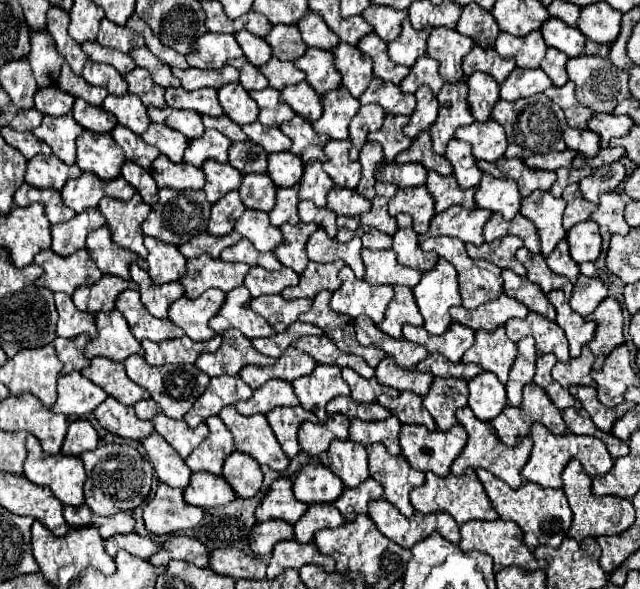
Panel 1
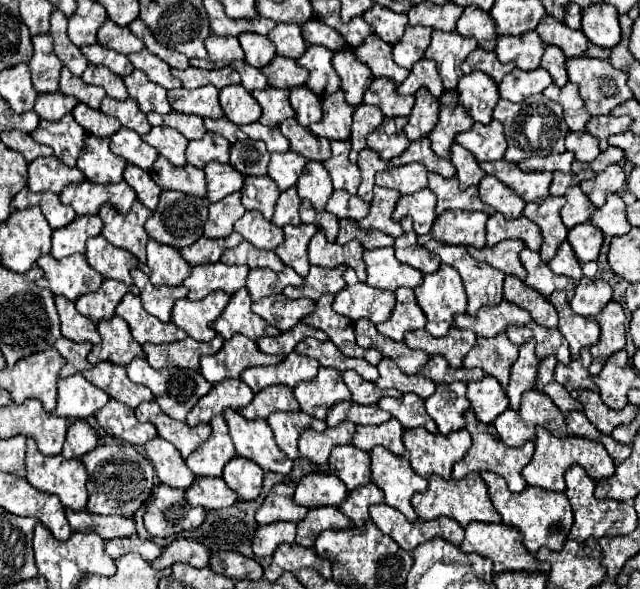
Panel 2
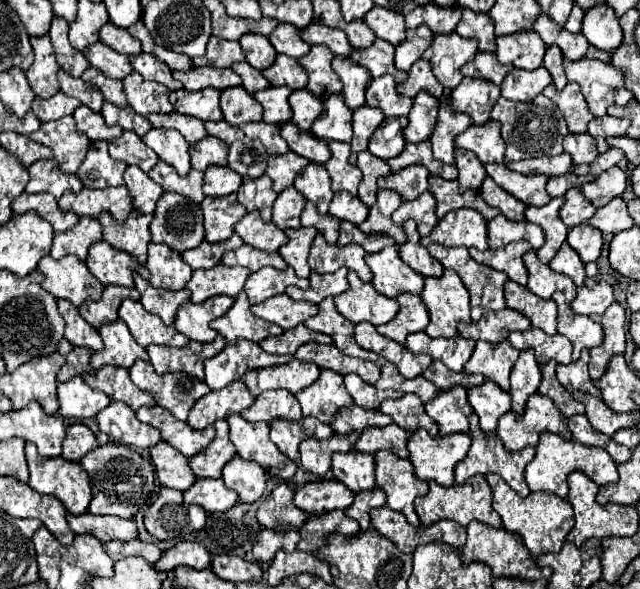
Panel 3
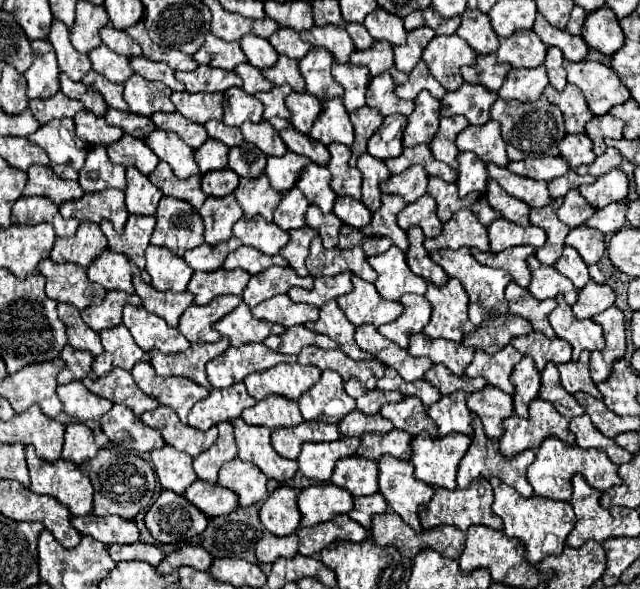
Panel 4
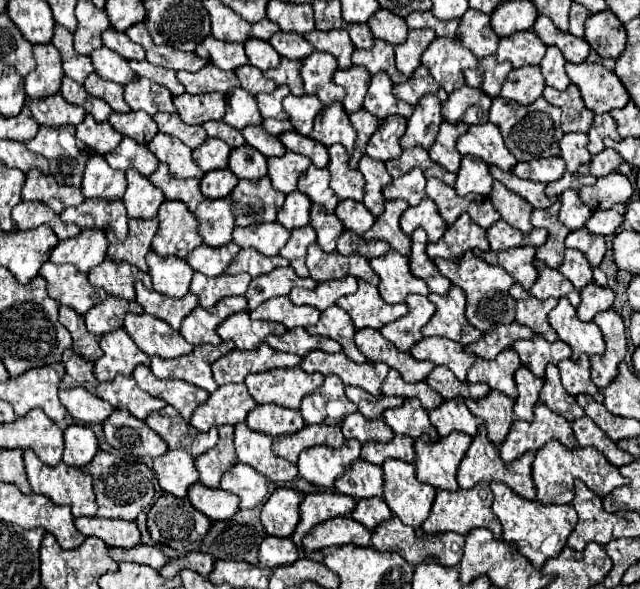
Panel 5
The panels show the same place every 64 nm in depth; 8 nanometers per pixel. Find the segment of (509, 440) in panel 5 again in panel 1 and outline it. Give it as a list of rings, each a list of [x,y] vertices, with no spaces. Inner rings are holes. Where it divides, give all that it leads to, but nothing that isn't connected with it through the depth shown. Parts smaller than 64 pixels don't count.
[[[528,384],[524,388],[520,408],[506,406],[492,420],[492,426],[498,434],[498,438],[506,446],[516,446],[522,438],[526,438],[530,434],[530,428],[534,422],[542,422],[556,436],[562,436],[566,432],[562,412],[552,404],[552,400],[548,400],[548,394],[540,386]]]

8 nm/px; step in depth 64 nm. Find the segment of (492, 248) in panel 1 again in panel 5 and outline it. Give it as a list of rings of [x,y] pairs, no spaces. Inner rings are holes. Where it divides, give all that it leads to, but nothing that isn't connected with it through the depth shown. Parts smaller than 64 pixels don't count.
[[[532,246],[508,248],[508,250],[500,250],[500,252],[474,250],[474,254],[482,256],[490,264],[496,264],[496,266],[504,268],[526,292],[534,286],[534,282],[538,278],[538,268],[534,266],[536,248],[532,248]]]

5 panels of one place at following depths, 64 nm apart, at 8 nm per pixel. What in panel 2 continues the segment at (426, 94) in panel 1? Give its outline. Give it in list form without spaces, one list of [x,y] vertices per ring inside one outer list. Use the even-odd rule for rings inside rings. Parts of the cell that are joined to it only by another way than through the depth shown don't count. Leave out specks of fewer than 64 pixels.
[[[420,88],[416,92],[416,104],[408,118],[410,122],[404,126],[408,140],[426,138],[438,122],[438,98],[432,98],[426,88]]]

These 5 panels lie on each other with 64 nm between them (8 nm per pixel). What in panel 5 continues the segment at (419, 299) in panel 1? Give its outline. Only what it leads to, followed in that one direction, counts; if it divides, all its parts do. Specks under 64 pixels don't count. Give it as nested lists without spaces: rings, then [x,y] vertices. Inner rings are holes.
[[[452,286],[448,296],[428,296],[430,302],[436,306],[436,314],[432,320],[422,328],[424,336],[440,336],[448,338],[454,342],[460,342],[462,346],[468,346],[472,342],[478,342],[482,334],[472,328],[464,316],[464,306],[466,306],[466,296],[460,288]]]

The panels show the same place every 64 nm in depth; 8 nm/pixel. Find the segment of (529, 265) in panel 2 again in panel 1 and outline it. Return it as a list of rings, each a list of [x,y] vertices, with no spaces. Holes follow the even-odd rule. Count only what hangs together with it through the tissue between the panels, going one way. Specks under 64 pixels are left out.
[[[520,248],[516,252],[516,260],[524,264],[524,268],[528,270],[528,280],[534,282],[534,284],[538,284],[544,294],[548,294],[552,290],[564,290],[566,296],[570,298],[570,292],[572,292],[570,280],[554,274],[546,266],[546,260],[540,254],[532,254],[532,252],[528,252],[528,248]]]

